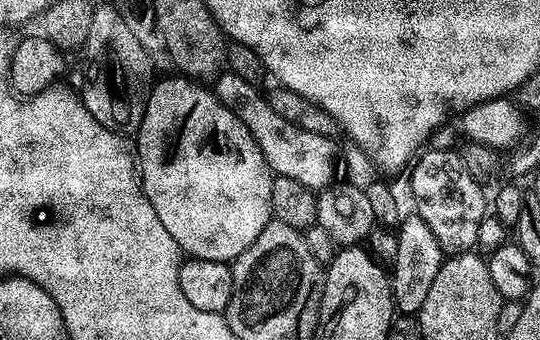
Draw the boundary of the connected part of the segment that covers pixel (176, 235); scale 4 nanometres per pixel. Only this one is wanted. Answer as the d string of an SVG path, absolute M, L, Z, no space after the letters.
M182 74L174 75L165 77L163 81L160 79L147 93L144 116L141 118L137 135L133 140L133 148L137 153L139 181L143 183L145 198L149 198L149 206L153 206L153 210L157 210L157 218L161 218L161 226L165 226L165 230L169 230L173 242L177 242L177 246L188 257L196 260L226 260L233 262L245 249L253 246L257 234L261 234L261 230L265 230L265 226L273 219L271 211L273 173L265 162L265 154L261 154L261 146L257 146L253 134L249 134L249 130L245 130L241 118L237 118L237 114L233 109L225 107L215 97L214 91L206 83L192 80L191 77Z

